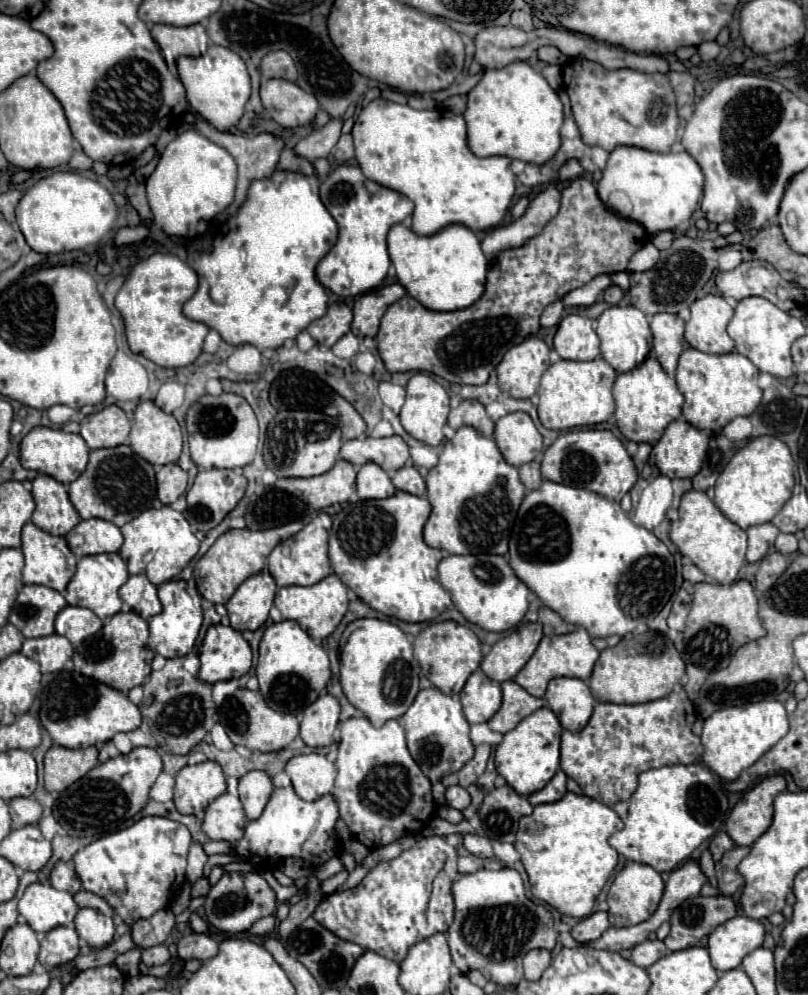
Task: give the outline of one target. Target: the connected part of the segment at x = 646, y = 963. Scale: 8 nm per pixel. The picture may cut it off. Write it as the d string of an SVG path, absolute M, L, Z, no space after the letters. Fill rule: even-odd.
M647 939L647 941L639 943L637 947L633 947L633 951L631 951L631 961L633 961L635 965L647 969L647 967L651 967L651 963L655 963L655 961L661 959L661 957L665 957L667 953L669 953L669 951L667 951L667 947L665 947L663 941L659 941L659 939L653 939L653 941Z

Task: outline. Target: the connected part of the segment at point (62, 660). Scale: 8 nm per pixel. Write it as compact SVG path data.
M53 633L39 639L25 639L21 653L35 659L41 665L41 673L53 673L65 667L73 655L73 647L67 637Z

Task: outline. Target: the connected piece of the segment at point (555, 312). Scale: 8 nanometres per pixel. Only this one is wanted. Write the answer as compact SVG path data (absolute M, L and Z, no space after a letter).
M555 301L555 303L547 305L545 311L543 311L543 315L541 315L541 325L543 327L557 325L559 319L561 319L561 313L563 313L563 303L561 301Z

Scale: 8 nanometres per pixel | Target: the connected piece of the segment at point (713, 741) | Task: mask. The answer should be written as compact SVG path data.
M759 701L743 707L719 709L711 717L707 717L703 725L703 763L713 769L721 779L735 781L741 771L751 767L765 751L769 751L781 737L785 737L787 731L787 713L779 701Z

